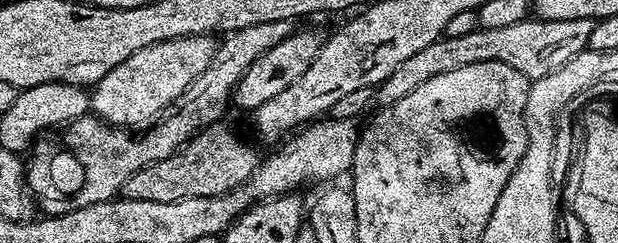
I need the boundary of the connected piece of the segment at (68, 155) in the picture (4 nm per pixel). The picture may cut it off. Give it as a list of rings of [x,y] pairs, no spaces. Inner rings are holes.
[[[283,20],[282,22],[258,22],[258,26],[242,26],[242,30],[234,30],[227,33],[223,37],[224,44],[222,40],[222,43],[216,49],[214,58],[210,58],[210,66],[206,66],[206,70],[202,70],[202,74],[198,74],[198,78],[194,78],[194,82],[190,82],[187,90],[172,103],[171,108],[167,112],[163,113],[159,119],[147,125],[143,130],[133,130],[127,126],[108,124],[106,121],[101,120],[99,116],[89,114],[82,121],[84,132],[68,132],[72,130],[64,130],[59,133],[59,135],[61,134],[60,140],[64,144],[37,143],[34,148],[36,157],[33,158],[32,165],[29,163],[26,168],[26,184],[34,197],[35,203],[36,200],[40,203],[41,213],[57,216],[58,214],[66,214],[70,210],[74,210],[78,207],[77,201],[67,200],[64,197],[64,192],[76,192],[79,188],[84,191],[83,199],[87,203],[106,202],[113,199],[123,189],[126,178],[130,178],[130,174],[138,174],[138,170],[142,170],[154,162],[162,162],[162,158],[170,158],[170,154],[174,154],[182,145],[187,144],[189,140],[193,140],[203,128],[209,128],[210,125],[217,123],[223,117],[220,115],[227,110],[228,100],[230,104],[233,99],[242,74],[246,74],[246,70],[250,70],[253,62],[258,58],[262,58],[262,54],[266,54],[266,50],[278,46],[278,42],[282,42],[282,38],[286,38],[293,30],[293,21]],[[59,156],[64,160],[76,159],[68,164],[69,170],[73,173],[59,172],[56,169],[56,159]],[[75,175],[88,176],[88,180],[84,180],[79,184]]]

